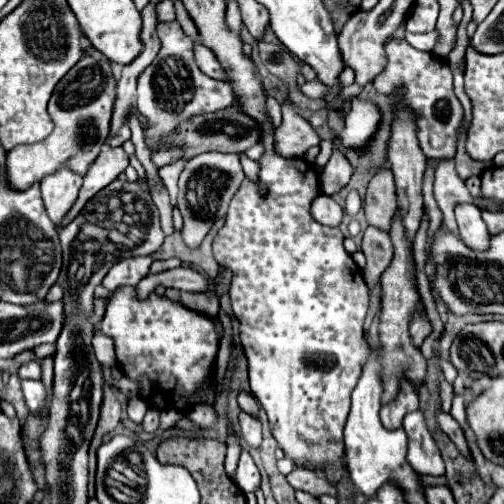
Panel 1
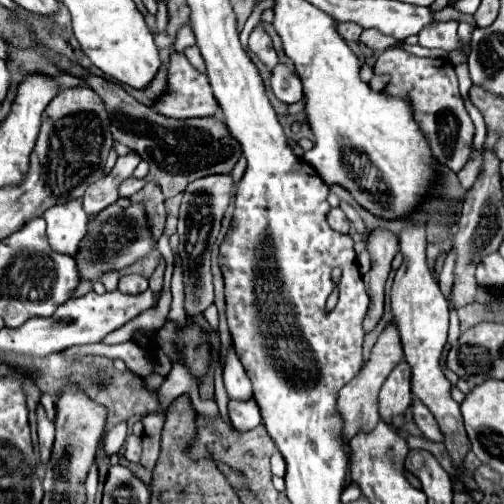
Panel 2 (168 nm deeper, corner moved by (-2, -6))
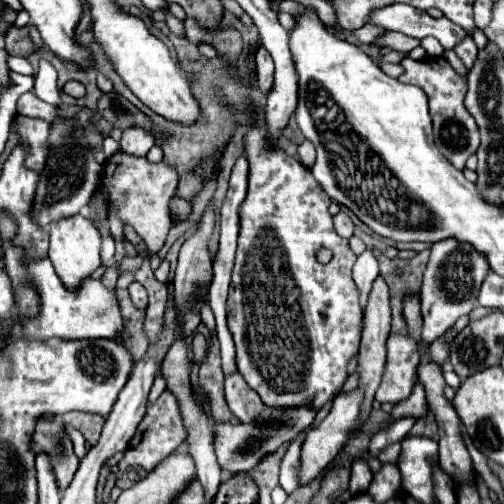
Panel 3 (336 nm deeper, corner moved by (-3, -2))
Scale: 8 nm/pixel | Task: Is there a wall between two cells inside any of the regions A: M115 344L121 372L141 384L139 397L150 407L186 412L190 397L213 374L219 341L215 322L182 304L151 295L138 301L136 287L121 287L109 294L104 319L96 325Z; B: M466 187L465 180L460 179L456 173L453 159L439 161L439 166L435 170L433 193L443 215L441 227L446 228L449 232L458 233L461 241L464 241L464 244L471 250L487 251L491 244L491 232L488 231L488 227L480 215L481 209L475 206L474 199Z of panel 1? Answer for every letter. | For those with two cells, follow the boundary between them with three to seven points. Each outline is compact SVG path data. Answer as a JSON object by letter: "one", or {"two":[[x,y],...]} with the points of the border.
{"A":"one","B":{"two":[[472,203],[461,202],[454,209],[454,220],[458,232]]}}

